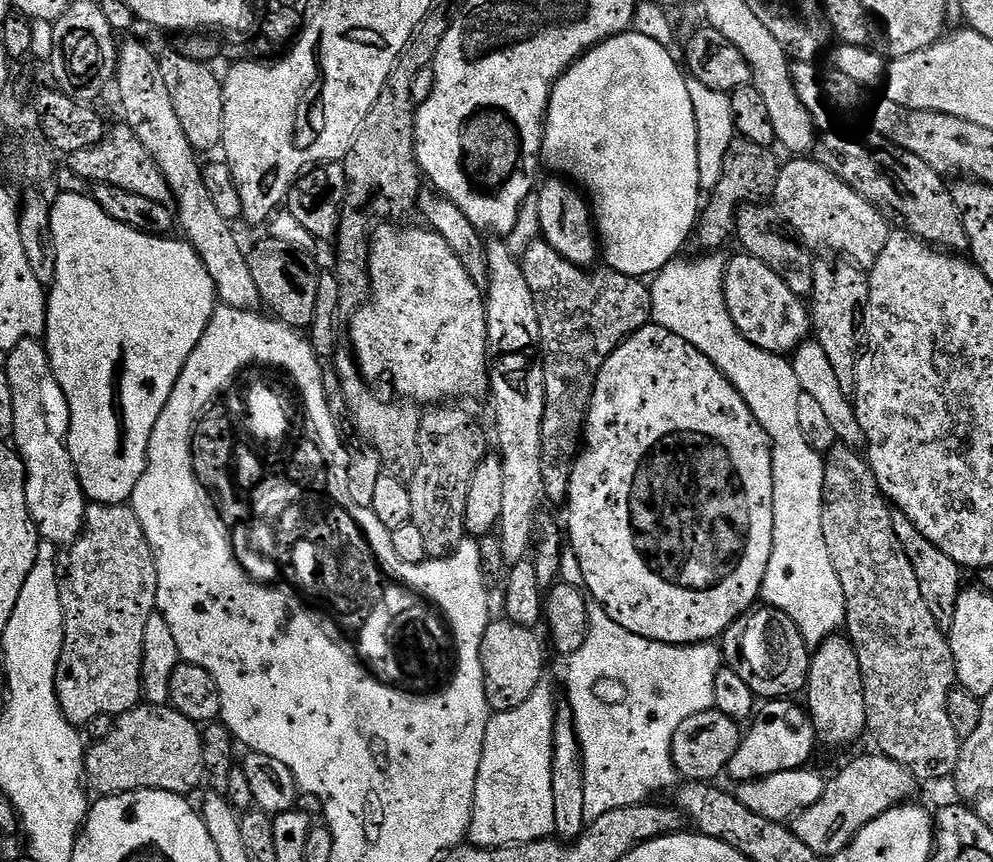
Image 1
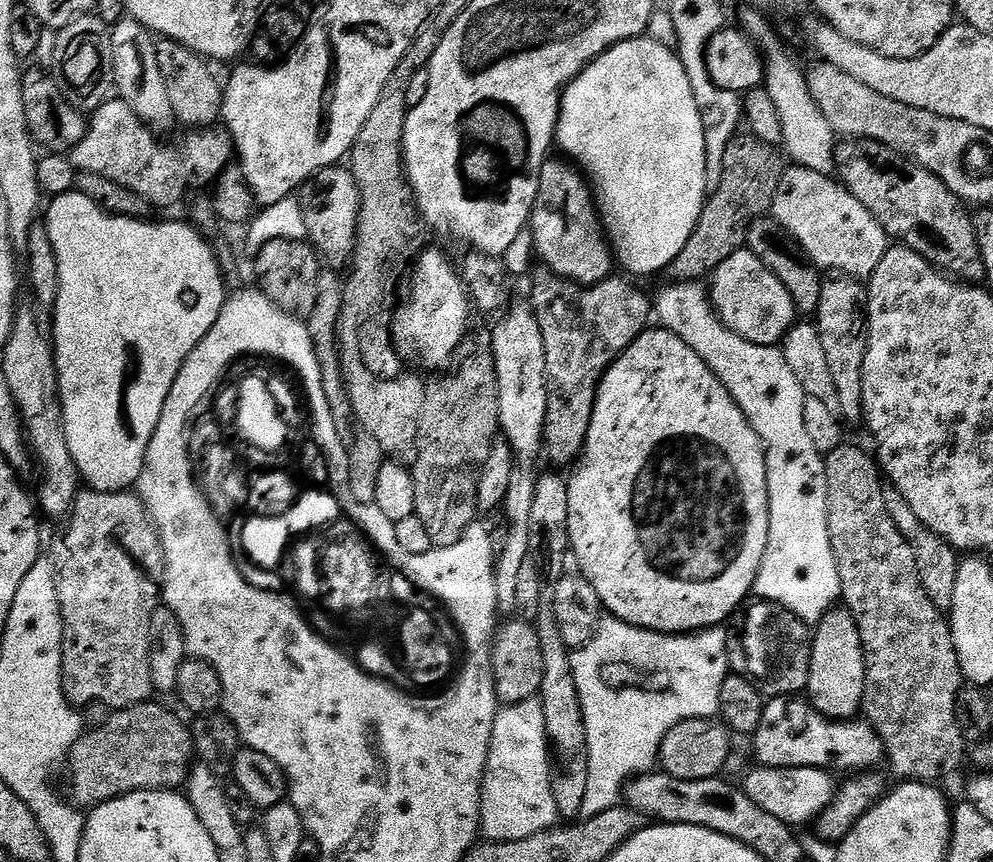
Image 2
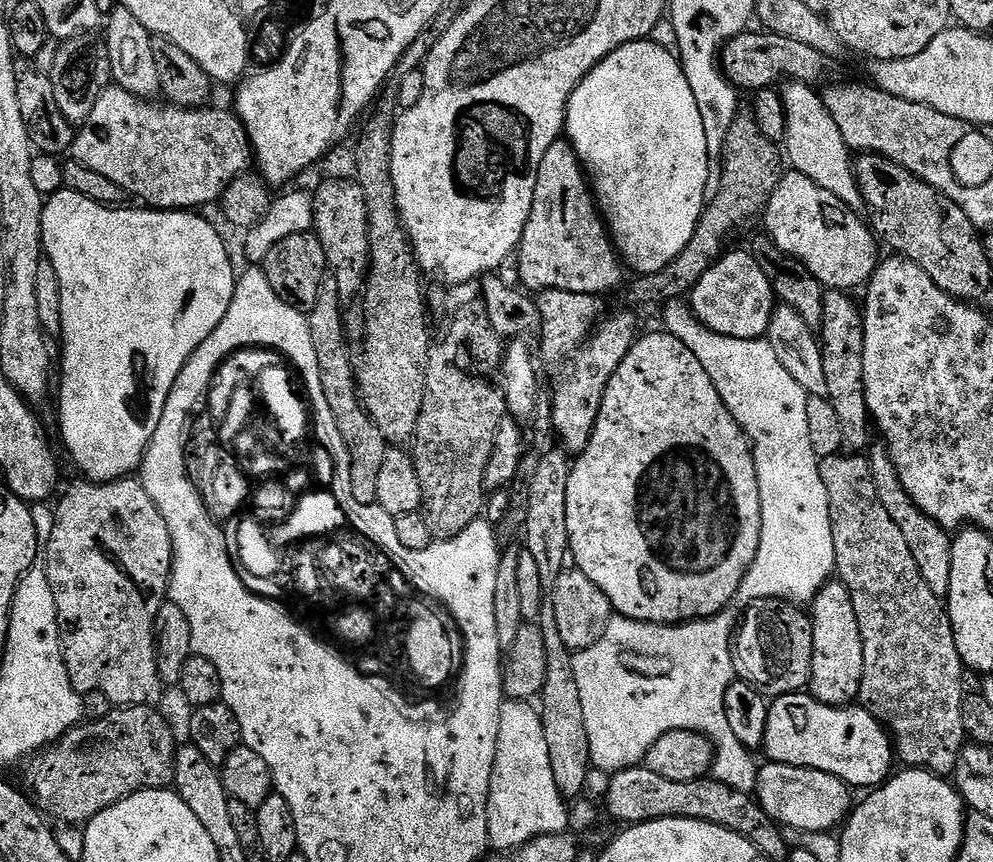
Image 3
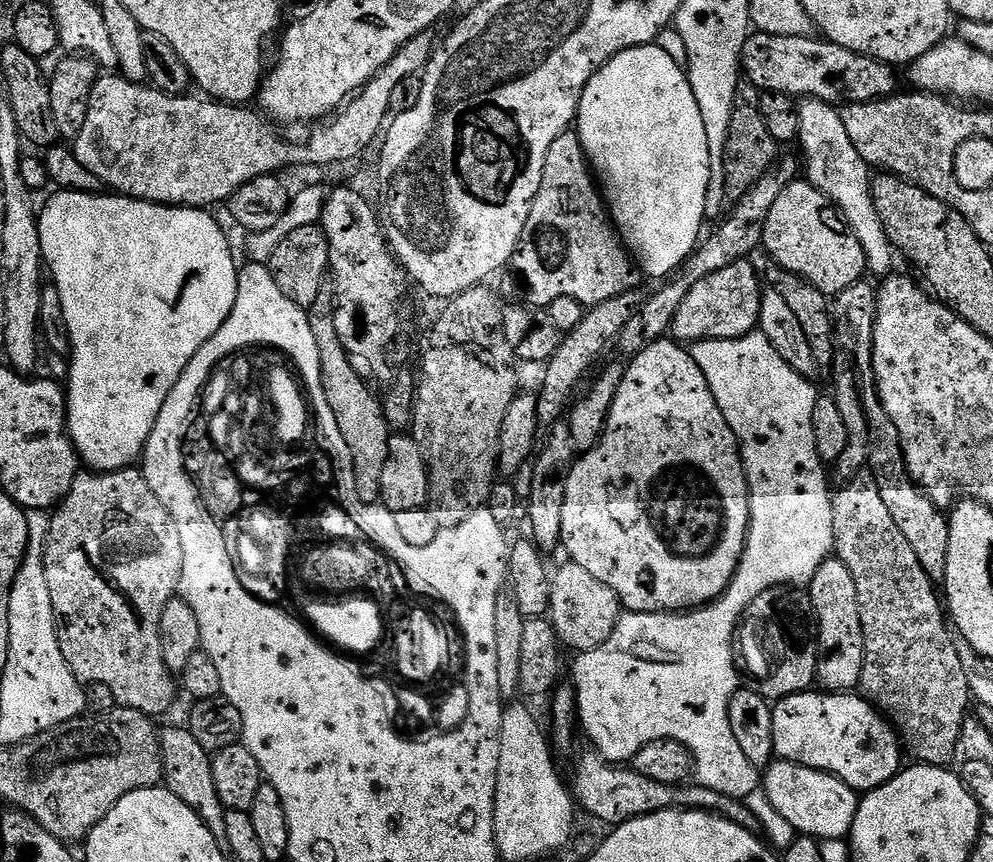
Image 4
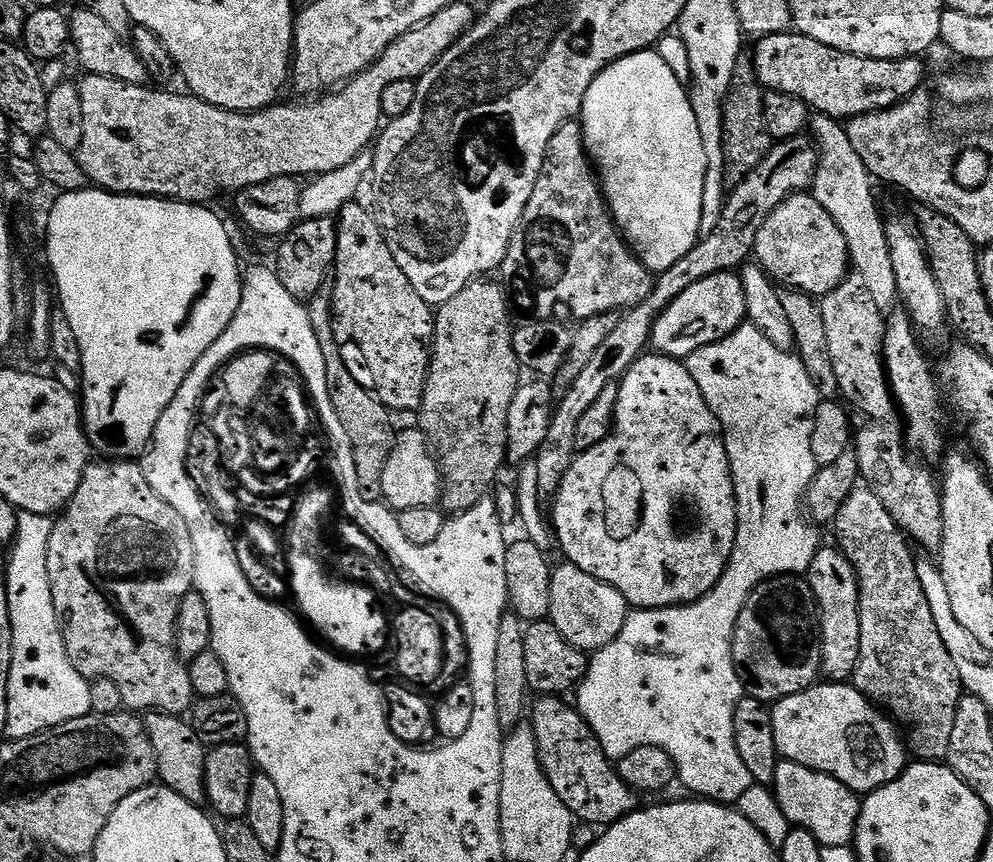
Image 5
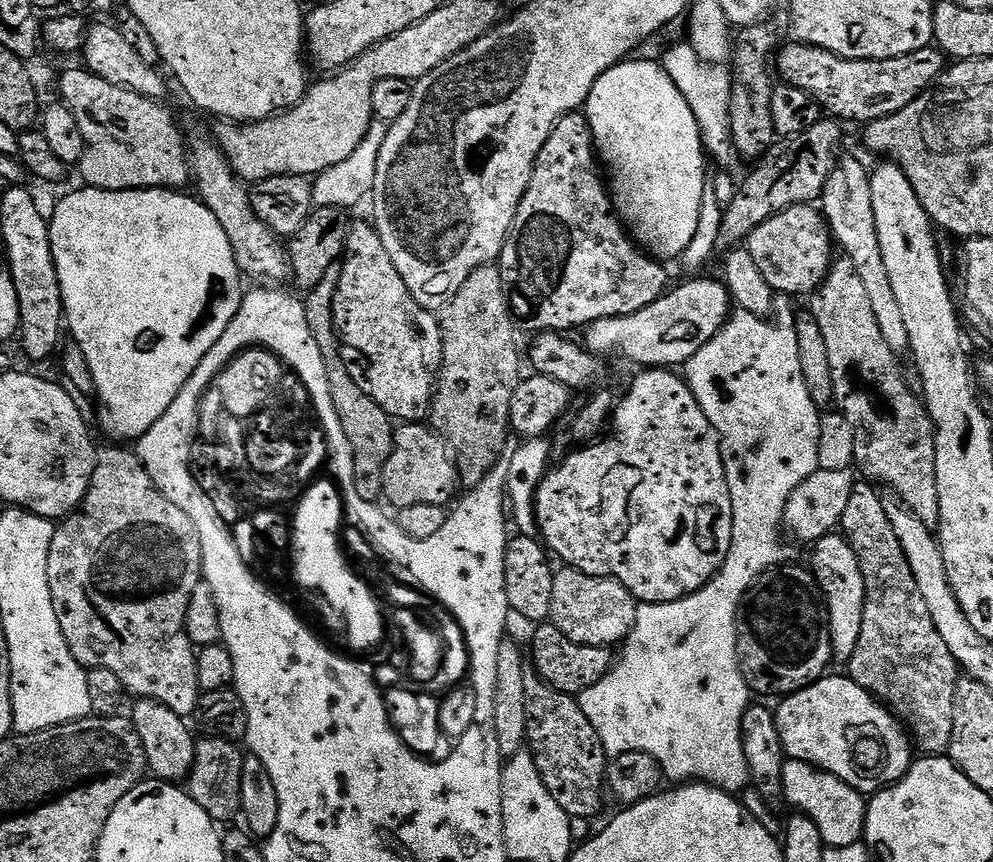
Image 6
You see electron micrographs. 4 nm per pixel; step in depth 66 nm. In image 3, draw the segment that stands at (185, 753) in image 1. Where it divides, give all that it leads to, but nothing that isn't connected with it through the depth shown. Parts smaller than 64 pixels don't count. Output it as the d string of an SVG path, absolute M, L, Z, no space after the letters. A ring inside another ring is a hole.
M117 707L104 720L93 720L76 725L53 745L39 755L29 772L31 795L45 815L53 821L66 823L66 826L82 826L101 813L102 810L141 792L144 788L168 788L176 769L178 739L172 733L168 720L155 707Z

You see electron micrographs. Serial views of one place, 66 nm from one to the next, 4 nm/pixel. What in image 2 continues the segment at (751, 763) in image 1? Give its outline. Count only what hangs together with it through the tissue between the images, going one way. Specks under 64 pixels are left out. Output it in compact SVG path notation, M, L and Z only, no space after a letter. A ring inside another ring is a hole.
M778 696L765 703L762 722L758 722L758 730L750 744L756 751L755 763L765 768L823 768L833 774L862 774L875 769L875 764L885 759L884 743L871 724L860 718L843 722L828 720L821 712L815 712L807 699L788 696Z

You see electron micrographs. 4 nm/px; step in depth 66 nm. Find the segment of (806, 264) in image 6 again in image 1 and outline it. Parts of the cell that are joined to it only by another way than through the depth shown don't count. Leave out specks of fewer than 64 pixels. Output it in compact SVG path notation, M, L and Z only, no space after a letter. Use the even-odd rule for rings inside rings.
M814 158L789 161L789 164L788 161L781 163L774 197L780 219L805 245L829 248L832 251L829 253L839 254L865 270L871 269L872 264L878 262L878 254L886 250L889 217Z

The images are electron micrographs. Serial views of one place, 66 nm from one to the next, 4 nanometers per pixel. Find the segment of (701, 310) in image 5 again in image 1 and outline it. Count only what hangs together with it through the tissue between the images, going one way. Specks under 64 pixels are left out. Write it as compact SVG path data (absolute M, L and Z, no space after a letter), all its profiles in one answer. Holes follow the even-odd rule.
M739 254L727 261L724 270L724 297L734 326L754 346L767 352L791 354L809 339L812 318L807 303L770 266L758 262L758 258Z

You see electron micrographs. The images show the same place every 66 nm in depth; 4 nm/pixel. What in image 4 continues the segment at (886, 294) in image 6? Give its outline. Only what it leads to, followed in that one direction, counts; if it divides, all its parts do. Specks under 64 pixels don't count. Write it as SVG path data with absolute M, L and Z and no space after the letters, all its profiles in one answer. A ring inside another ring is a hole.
M804 98L797 103L798 130L796 140L804 151L802 168L806 173L808 183L814 185L828 201L836 205L837 212L844 217L844 223L858 238L862 254L868 263L871 275L884 278L893 271L892 256L894 249L890 238L884 229L884 223L874 210L872 198L872 176L870 166L854 150L854 142L850 142L850 134L846 134L846 122L839 107L826 104L821 100Z

